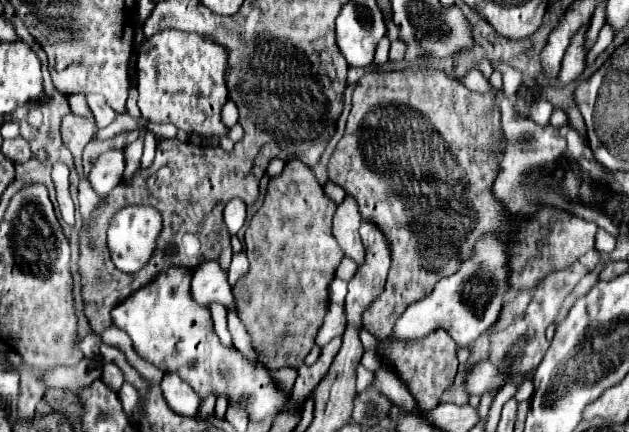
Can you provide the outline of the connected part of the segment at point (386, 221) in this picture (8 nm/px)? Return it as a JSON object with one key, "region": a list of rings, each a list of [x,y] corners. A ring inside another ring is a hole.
{"region":[[[416,65],[404,67],[400,71],[386,71],[386,75],[368,73],[360,79],[354,89],[346,133],[328,163],[328,179],[342,185],[344,191],[358,201],[362,221],[378,225],[388,241],[392,255],[388,279],[380,297],[364,311],[362,325],[368,333],[382,341],[378,357],[390,367],[398,365],[392,369],[408,385],[416,403],[424,411],[434,409],[442,391],[454,381],[454,375],[458,371],[456,343],[444,329],[436,329],[428,337],[410,341],[392,337],[392,327],[396,319],[406,311],[410,303],[420,301],[422,297],[432,293],[434,285],[440,279],[454,275],[460,269],[462,261],[466,261],[474,253],[476,241],[486,235],[502,235],[508,241],[510,289],[534,287],[550,271],[564,269],[572,265],[580,255],[594,249],[598,227],[596,223],[590,223],[582,217],[570,215],[566,211],[536,211],[524,219],[514,219],[506,213],[492,191],[504,151],[506,137],[500,125],[500,107],[496,105],[492,95],[470,91],[444,71],[422,69]],[[398,345],[408,345],[410,351],[402,351],[398,349]]]}

